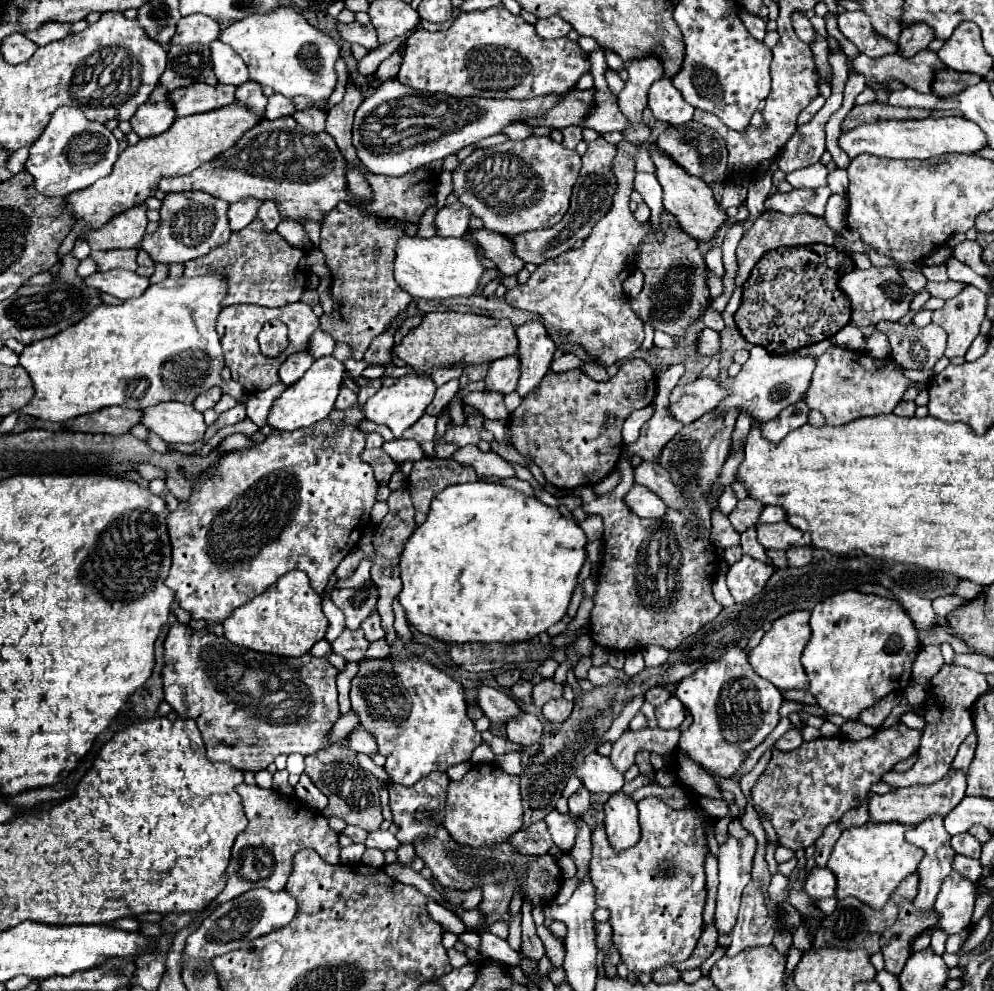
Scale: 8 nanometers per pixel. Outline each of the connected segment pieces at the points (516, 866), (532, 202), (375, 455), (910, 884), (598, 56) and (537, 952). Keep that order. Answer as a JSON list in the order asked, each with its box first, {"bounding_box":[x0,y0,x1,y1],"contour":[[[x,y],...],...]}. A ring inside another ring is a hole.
[{"bounding_box":[414,826,562,924],"contour":[[[444,826],[438,828],[438,832],[434,832],[434,840],[418,840],[414,848],[416,848],[416,854],[424,860],[424,864],[432,870],[432,876],[438,878],[442,886],[454,888],[454,890],[470,890],[472,886],[480,886],[484,890],[484,900],[478,908],[486,914],[488,924],[498,922],[498,920],[506,920],[506,922],[510,920],[508,906],[516,888],[522,886],[524,898],[530,900],[532,906],[536,906],[536,904],[552,902],[562,884],[560,866],[548,854],[546,856],[522,856],[522,854],[516,854],[512,844],[508,842],[498,844],[492,850],[490,848],[474,850],[474,848],[454,842]],[[556,874],[558,874],[558,882],[556,882]],[[472,878],[476,880],[474,884],[472,884]]]},{"bounding_box":[454,136,582,236],"contour":[[[528,136],[526,140],[508,140],[498,146],[480,148],[466,160],[462,160],[460,166],[454,170],[454,194],[462,204],[466,204],[472,210],[474,216],[482,218],[486,230],[500,232],[502,236],[516,236],[530,230],[552,228],[562,220],[562,216],[570,206],[570,194],[580,174],[580,166],[582,162],[576,150],[568,150],[548,136]],[[510,182],[516,184],[520,182],[524,186],[524,202],[510,202],[512,200],[512,192],[508,190]]]},{"bounding_box":[362,448,398,484],"contour":[[[366,448],[362,452],[362,460],[366,460],[374,468],[374,476],[376,476],[378,484],[388,484],[392,474],[398,468],[398,464],[382,448],[372,448],[372,450]]]},{"bounding_box":[890,872,918,906],"contour":[[[914,872],[912,876],[908,876],[906,880],[902,880],[902,884],[898,886],[898,890],[894,892],[894,896],[890,898],[896,906],[902,902],[902,900],[906,900],[906,898],[914,898],[916,896],[916,892],[918,892],[918,874]]]},{"bounding_box":[580,48,628,136],"contour":[[[596,48],[590,52],[590,62],[592,62],[592,78],[594,78],[594,108],[590,108],[586,120],[582,120],[580,128],[592,128],[600,136],[604,132],[622,132],[628,124],[624,114],[618,110],[618,98],[616,94],[610,92],[604,70],[606,70],[606,58],[604,50]]]},{"bounding_box":[522,902,545,961],"contour":[[[528,902],[522,904],[522,953],[532,960],[539,961],[545,955],[543,942],[536,934],[532,917],[532,907]]]}]

